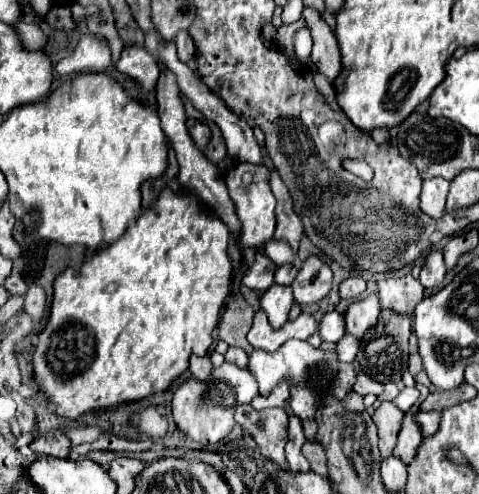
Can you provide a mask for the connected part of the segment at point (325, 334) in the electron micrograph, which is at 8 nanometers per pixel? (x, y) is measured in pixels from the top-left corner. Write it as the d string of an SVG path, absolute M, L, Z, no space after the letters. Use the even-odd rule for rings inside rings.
M336 310L326 312L318 324L318 334L322 340L326 342L338 342L344 334L346 334L346 324L344 324L344 316L338 314Z

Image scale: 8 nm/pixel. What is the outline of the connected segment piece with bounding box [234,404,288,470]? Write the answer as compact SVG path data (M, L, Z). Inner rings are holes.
M242 404L236 406L234 418L246 432L250 432L250 436L254 438L254 442L266 458L278 462L282 470L288 468L284 454L288 414L284 408L254 410L252 404Z

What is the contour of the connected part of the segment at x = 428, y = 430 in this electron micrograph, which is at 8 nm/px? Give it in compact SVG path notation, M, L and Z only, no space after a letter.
M418 410L414 414L414 420L420 424L420 432L422 432L424 438L428 438L428 436L432 436L432 434L438 432L440 418L442 418L440 412L422 412L422 410Z

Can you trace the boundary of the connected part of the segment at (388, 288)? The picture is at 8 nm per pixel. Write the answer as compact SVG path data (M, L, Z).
M412 274L402 278L378 280L378 298L382 308L392 308L402 314L412 314L416 304L424 298L424 286Z

